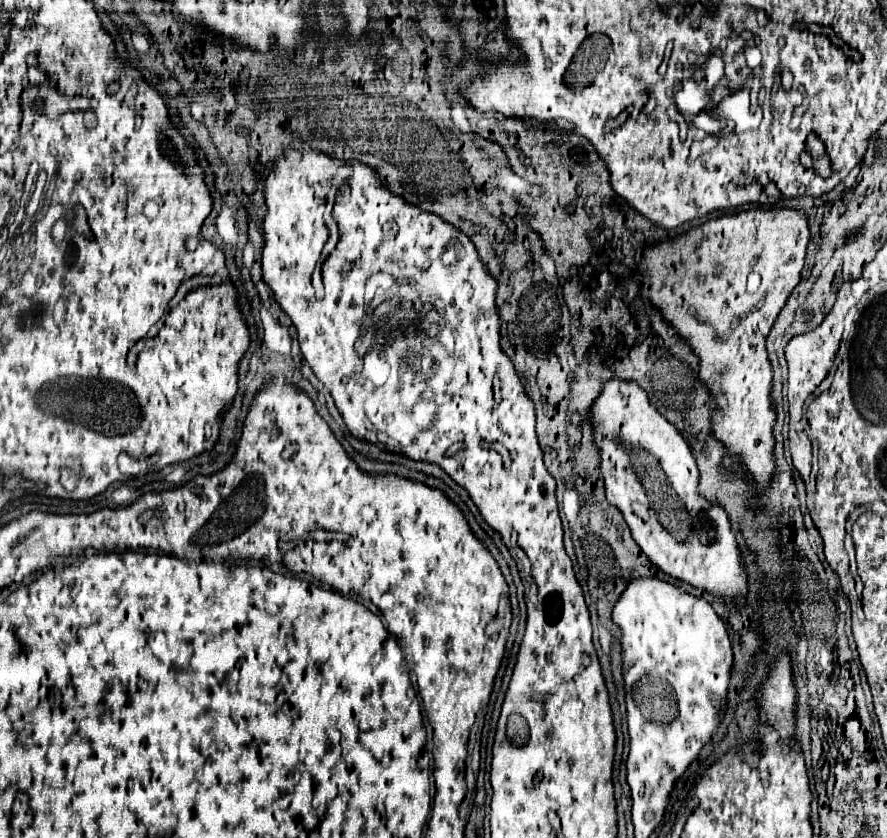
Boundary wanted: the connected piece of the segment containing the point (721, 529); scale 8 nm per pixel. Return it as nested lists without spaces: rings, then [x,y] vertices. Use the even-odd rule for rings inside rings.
[[[610,378],[606,382],[600,398],[592,406],[592,422],[602,458],[606,498],[626,518],[640,550],[664,574],[712,594],[728,610],[742,614],[748,608],[750,594],[746,564],[730,528],[728,514],[720,504],[708,502],[698,492],[700,470],[684,436],[664,416],[658,414],[658,410],[650,404],[648,394],[640,386],[634,382],[620,382],[618,378]]]

